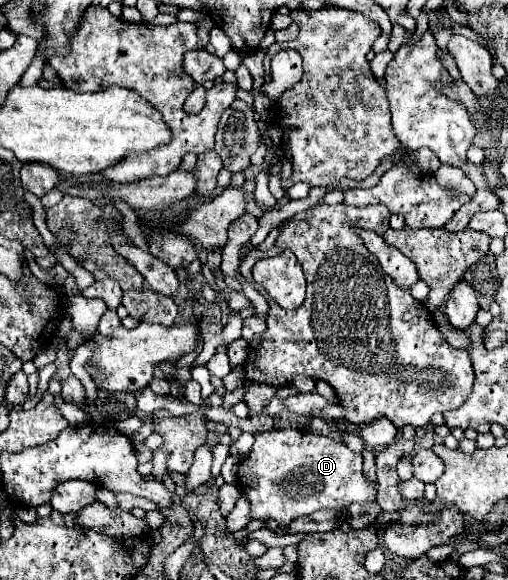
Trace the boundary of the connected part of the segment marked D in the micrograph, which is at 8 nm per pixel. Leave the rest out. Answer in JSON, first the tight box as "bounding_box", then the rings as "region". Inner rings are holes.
{"bounding_box":[237,429,377,527],"region":[[[309,429],[255,433],[255,445],[241,461],[237,477],[241,491],[251,501],[251,517],[275,519],[279,527],[319,509],[345,509],[353,503],[371,505],[377,499],[377,485],[363,475],[361,453]]]}

